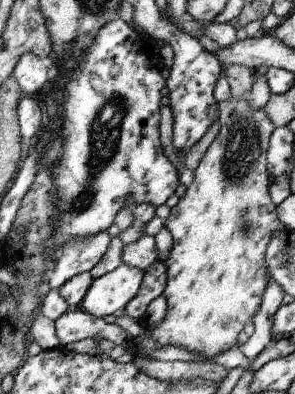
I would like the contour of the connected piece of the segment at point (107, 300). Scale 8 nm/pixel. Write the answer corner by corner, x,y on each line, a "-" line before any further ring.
120,264
109,274
94,280
80,309
102,319
115,315
136,297
144,274
140,268

